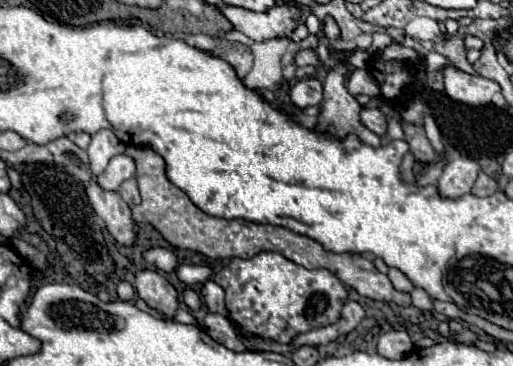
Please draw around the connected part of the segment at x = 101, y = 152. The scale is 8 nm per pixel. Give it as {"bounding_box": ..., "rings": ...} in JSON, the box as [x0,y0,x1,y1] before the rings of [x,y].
{"bounding_box":[88,130,126,176],"rings":[[[98,130],[94,136],[92,136],[92,142],[88,146],[88,156],[90,156],[90,172],[94,176],[98,176],[106,164],[110,162],[110,158],[114,154],[120,154],[126,150],[126,144],[120,142],[116,138],[114,132],[110,130]]]}

